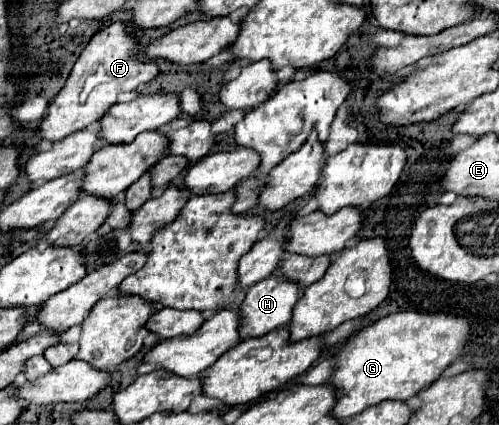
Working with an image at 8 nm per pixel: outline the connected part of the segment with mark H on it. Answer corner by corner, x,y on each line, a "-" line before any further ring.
270,275
264,281
258,281
256,285
252,285
246,291
246,299
240,303
238,307
238,315
240,315
240,325
238,325
238,333
240,339
248,339
248,337
262,337
270,331
274,331
276,327
282,327
284,323
290,321
292,309
298,301
298,291
300,287
296,283
290,283
288,279

